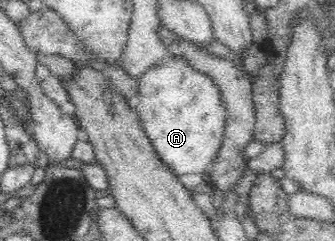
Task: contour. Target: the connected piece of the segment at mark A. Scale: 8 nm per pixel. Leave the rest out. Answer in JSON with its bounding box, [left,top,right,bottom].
[133,57,226,176]

